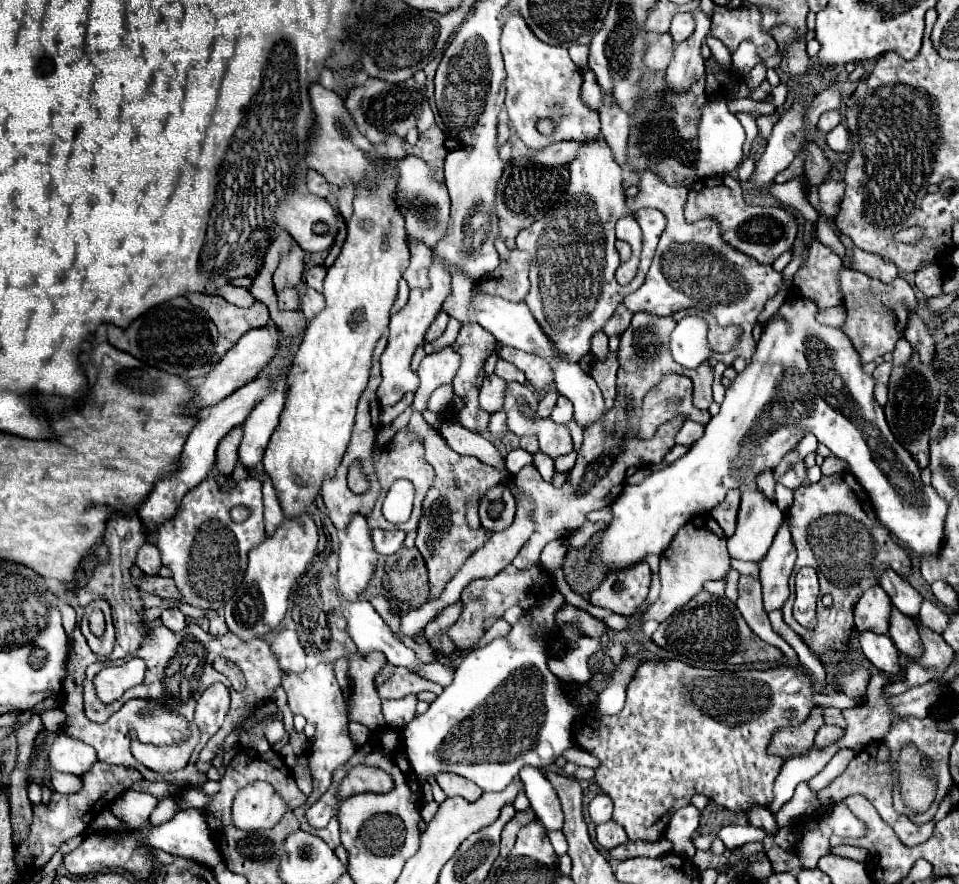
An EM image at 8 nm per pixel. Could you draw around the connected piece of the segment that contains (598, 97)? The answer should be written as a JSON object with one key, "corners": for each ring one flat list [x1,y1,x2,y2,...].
{"corners":[[584,71,582,75,584,75,582,93,580,93,580,95,582,95,582,101,584,101,584,105,588,105,592,111,598,111,598,105,600,105,600,101,602,101,602,89,598,87,594,73]]}

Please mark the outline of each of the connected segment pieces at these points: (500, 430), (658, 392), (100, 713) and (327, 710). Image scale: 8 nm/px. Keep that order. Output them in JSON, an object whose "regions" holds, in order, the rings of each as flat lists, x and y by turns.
{"regions":[[[504,411,492,413,490,415,490,433,492,433,492,439,494,441,502,439,506,431,508,431,508,427,506,427,506,413]],[[666,375,644,399,640,437,650,439,656,427,672,419,676,413,686,413,688,419,708,423,708,411,698,411,692,405,692,381,682,375]],[[90,665,86,669,86,679,84,679,84,713,90,721,106,721,114,711,118,711,122,705,104,705,94,689,94,677,102,669,102,665]],[[318,663,316,667,306,669,304,673,298,673,298,675,296,673,284,673,282,675,282,687,288,693,288,705,290,705,292,713,300,713,308,723,312,723,316,727,316,733,308,743,308,759,310,759,310,769,312,769,312,779,314,779,314,791,310,793,308,801,294,811,294,815,298,817,304,831,314,833,316,837,324,839,332,849,336,849,340,845,340,831,338,831,336,819,332,819,324,829,314,829,312,825,304,823,306,809,314,801,318,801,318,797,322,797,322,793,332,783,334,771,340,765,344,765,344,761,350,759,352,753,356,751,356,745,352,743,352,739,348,735,348,713,346,713,346,705,344,705,344,699,342,699,342,691,340,691,336,677,334,677,334,667,332,667,332,663]]]}

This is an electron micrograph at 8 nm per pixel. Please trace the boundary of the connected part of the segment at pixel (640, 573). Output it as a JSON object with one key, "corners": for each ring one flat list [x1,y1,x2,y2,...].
{"corners":[[640,561,638,565,632,565,630,569,618,569,618,573,610,573,610,577,606,577,606,583,598,585,598,589,590,593,590,603,596,607,606,607,614,613,632,615,646,599,648,587,650,587,650,567,646,561]]}

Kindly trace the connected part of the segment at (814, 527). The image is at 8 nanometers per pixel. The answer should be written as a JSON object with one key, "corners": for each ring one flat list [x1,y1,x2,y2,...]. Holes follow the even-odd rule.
{"corners":[[848,471,834,473,830,477,822,477,818,483,800,487,794,491,794,503,790,507,790,533,792,543,798,551,798,559,793,572,801,567,814,567,818,573,820,592,816,603,818,629,808,631,801,626,792,613,795,600,795,576,789,579,790,597,782,607,782,617,788,627,802,637,802,641,818,655,826,655,826,651,844,651,850,633,854,631,852,611,858,603,858,597,872,587,878,585,882,573,886,569,896,571,902,577,910,573,910,557,902,547,898,547,890,531,876,519,874,507,870,505,868,493,858,485,856,477],[830,515,846,515,846,517,830,517],[830,593,834,597,832,607,822,605,822,595]]}

